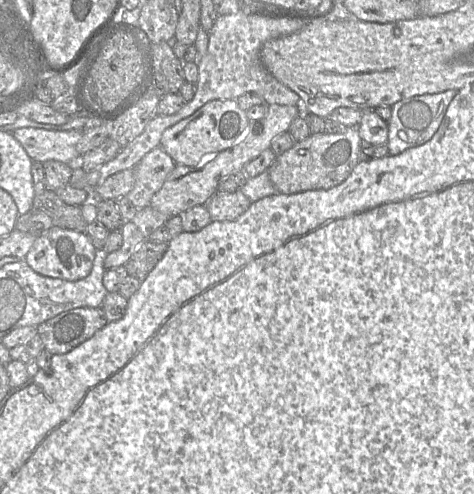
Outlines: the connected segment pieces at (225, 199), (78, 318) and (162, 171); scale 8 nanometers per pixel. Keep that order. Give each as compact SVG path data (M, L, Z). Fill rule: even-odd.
M241 192L215 193L206 204L212 221L233 221L244 214L251 201Z
M79 307L58 314L37 329L45 349L54 355L69 352L107 324L101 307Z
M161 147L154 148L133 167L135 184L126 197L138 209L149 207L152 197L175 166L176 163Z

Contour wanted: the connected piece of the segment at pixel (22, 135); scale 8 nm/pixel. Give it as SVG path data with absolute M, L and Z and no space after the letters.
M19 128L12 132L32 161L44 163L56 160L69 164L72 169L80 167L76 144L83 132L76 130L52 131L36 128Z

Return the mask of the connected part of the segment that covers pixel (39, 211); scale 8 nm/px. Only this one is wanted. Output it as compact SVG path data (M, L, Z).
M46 189L42 194L35 195L27 213L18 216L15 229L38 236L52 227L86 233L87 225L81 206L69 205L56 192Z

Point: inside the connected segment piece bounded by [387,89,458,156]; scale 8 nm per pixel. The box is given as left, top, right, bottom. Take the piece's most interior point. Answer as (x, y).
(414, 121)

